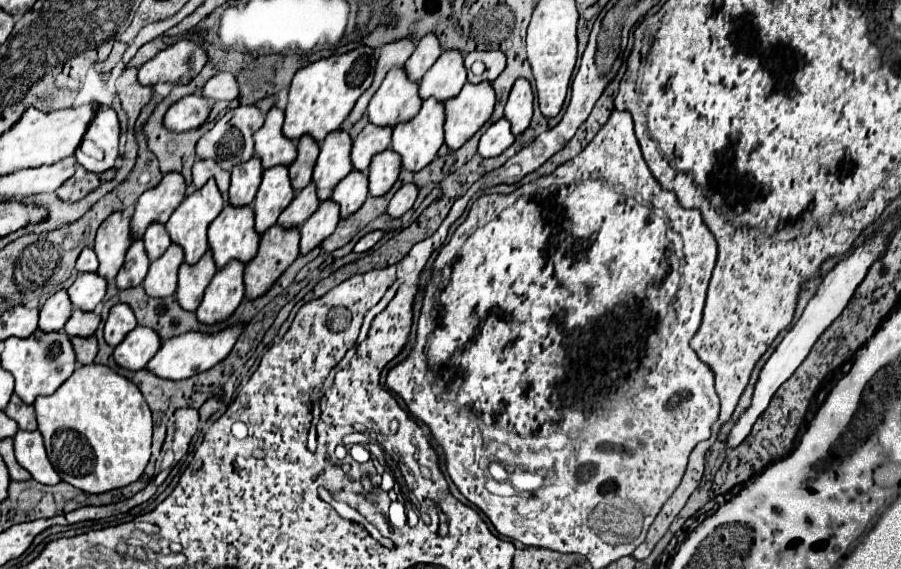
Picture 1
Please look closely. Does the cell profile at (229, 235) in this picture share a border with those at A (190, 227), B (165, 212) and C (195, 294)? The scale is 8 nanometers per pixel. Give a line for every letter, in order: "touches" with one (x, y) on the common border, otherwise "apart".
A: touches (210, 225)
B: apart
C: touches (213, 260)

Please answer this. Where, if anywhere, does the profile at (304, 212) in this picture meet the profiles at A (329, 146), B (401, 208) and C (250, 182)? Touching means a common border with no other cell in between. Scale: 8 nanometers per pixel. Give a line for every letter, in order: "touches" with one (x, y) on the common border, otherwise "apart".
A: touches (315, 192)
B: apart
C: apart

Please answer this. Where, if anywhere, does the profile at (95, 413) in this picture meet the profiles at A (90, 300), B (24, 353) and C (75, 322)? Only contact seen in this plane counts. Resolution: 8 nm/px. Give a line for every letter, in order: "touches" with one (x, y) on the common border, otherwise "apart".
A: apart
B: touches (57, 388)
C: apart

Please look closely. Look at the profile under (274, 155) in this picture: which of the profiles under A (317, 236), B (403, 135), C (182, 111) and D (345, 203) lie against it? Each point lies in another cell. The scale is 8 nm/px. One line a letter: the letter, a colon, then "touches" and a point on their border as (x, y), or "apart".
A: apart
B: apart
C: apart
D: apart

